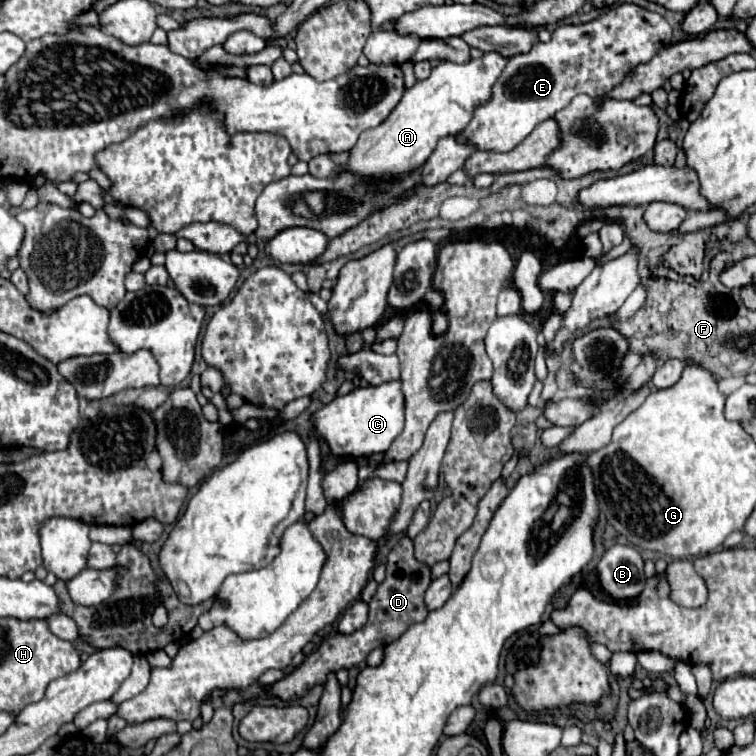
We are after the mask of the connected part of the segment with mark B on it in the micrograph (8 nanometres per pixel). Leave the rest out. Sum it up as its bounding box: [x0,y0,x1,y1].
[599,546,645,598]

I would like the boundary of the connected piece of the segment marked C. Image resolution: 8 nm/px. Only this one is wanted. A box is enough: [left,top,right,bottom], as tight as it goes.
[313,380,405,456]

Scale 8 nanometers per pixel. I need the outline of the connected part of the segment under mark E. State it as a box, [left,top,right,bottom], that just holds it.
[459,4,671,152]

